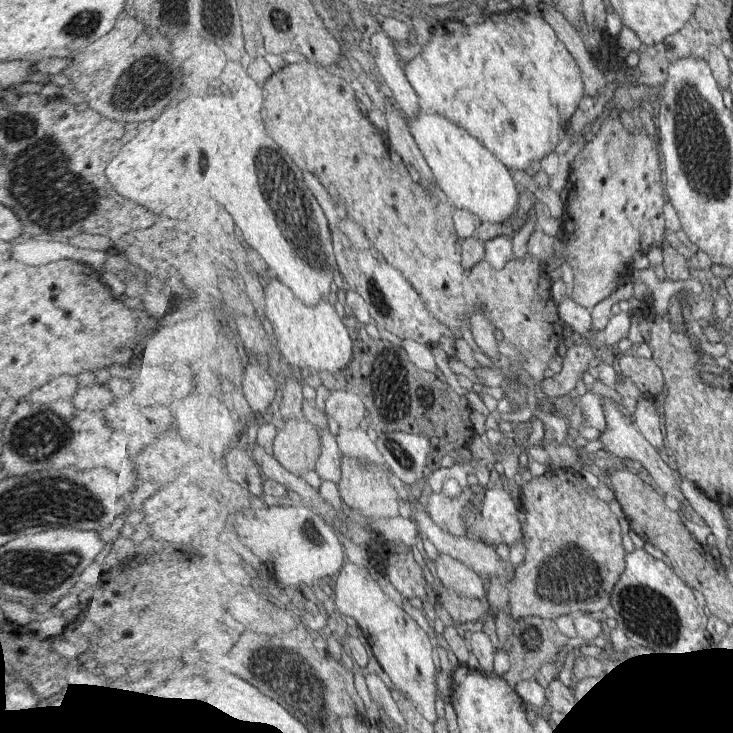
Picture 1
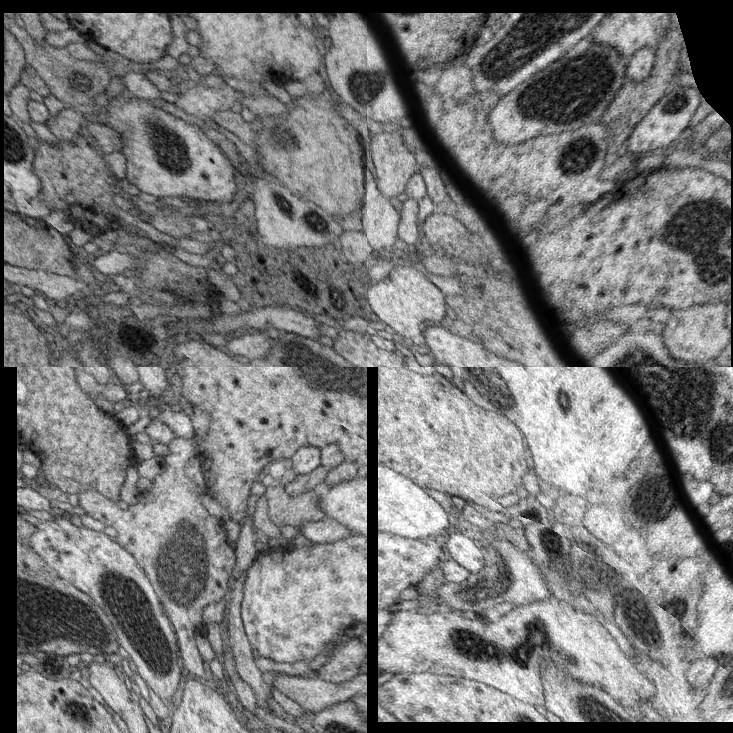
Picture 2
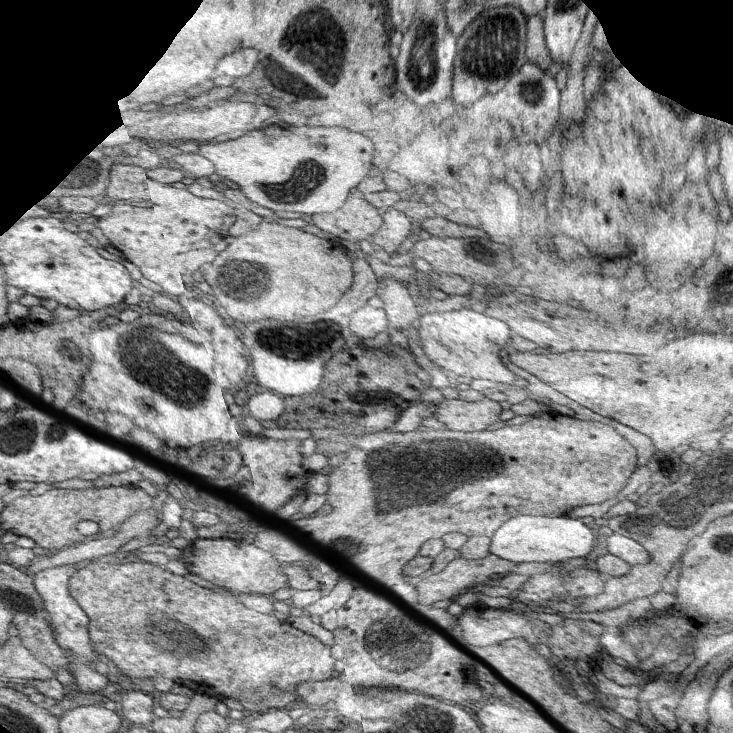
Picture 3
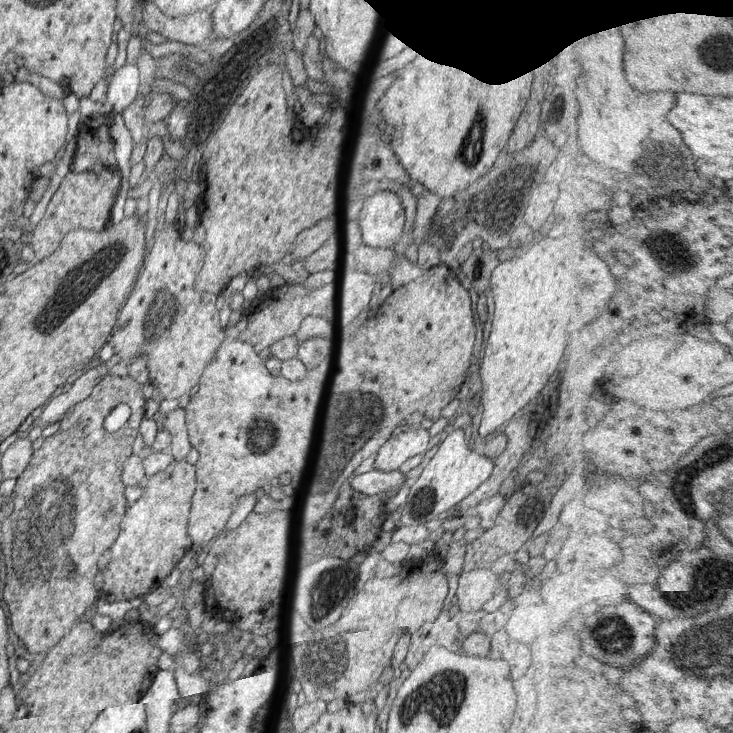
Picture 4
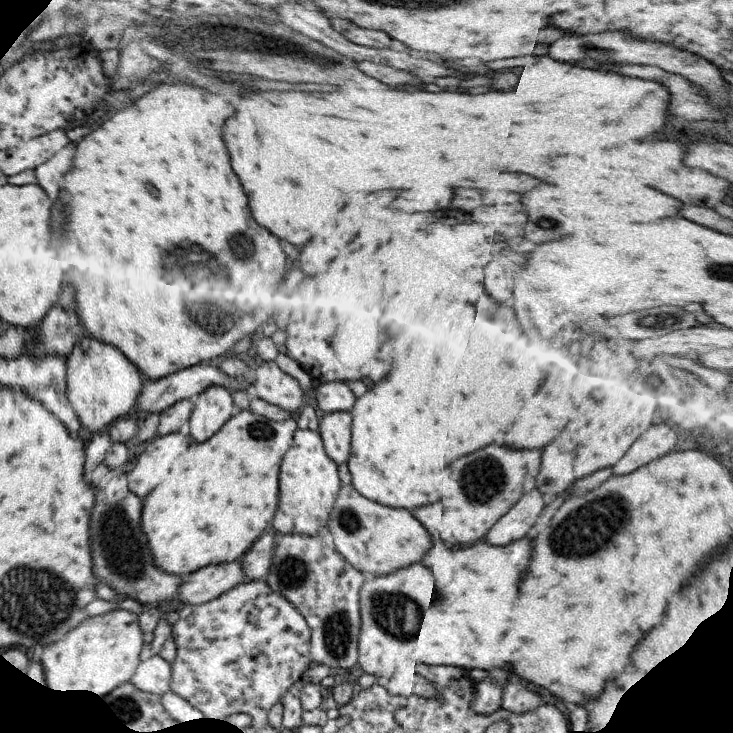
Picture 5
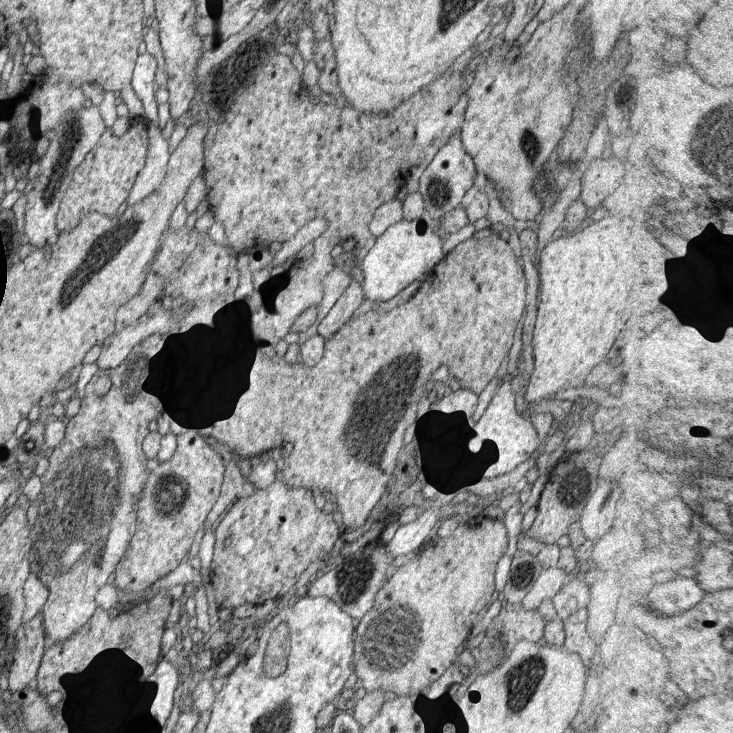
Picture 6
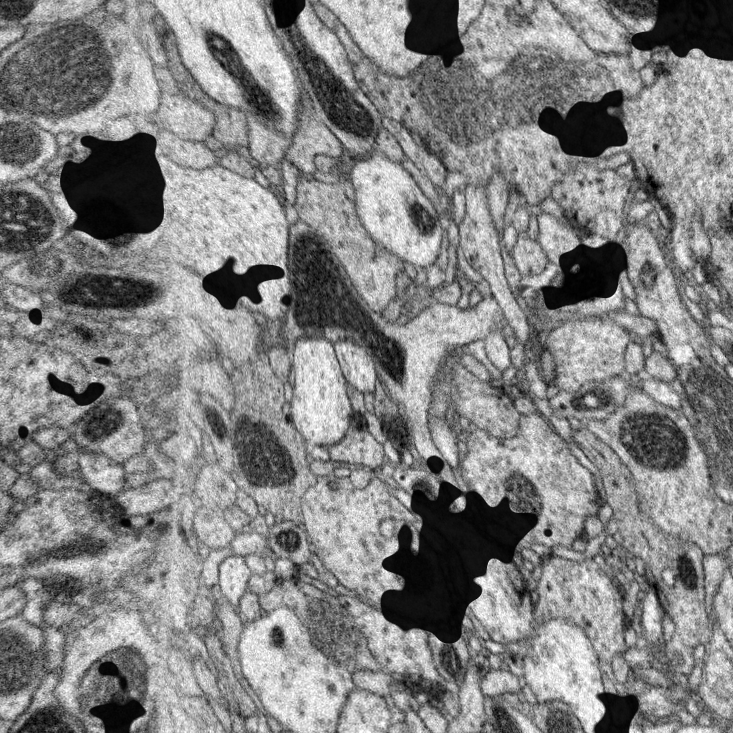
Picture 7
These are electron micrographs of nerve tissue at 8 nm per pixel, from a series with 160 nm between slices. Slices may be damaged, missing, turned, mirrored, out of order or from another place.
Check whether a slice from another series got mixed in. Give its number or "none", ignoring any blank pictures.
5

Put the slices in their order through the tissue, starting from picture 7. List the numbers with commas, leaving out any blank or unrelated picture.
7, 6, 4, 3, 2, 1

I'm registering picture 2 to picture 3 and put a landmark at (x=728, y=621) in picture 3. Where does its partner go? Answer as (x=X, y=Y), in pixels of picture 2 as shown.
(x=501, y=674)

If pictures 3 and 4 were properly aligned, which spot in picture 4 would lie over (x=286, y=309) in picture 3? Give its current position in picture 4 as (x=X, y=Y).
(x=362, y=612)

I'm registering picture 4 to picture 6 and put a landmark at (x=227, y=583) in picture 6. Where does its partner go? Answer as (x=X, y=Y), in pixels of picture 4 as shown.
(x=223, y=593)

